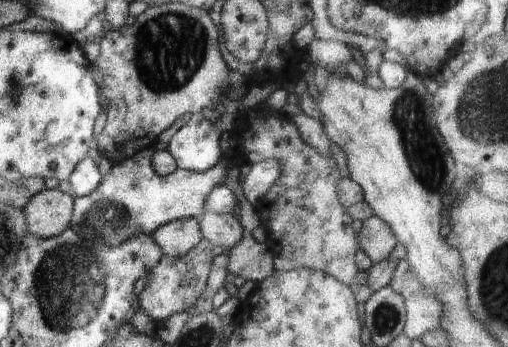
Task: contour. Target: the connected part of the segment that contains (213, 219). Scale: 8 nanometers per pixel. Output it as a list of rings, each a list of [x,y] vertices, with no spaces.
[[[205,212],[202,219],[198,221],[198,225],[202,239],[222,248],[235,247],[245,233],[237,213]]]

